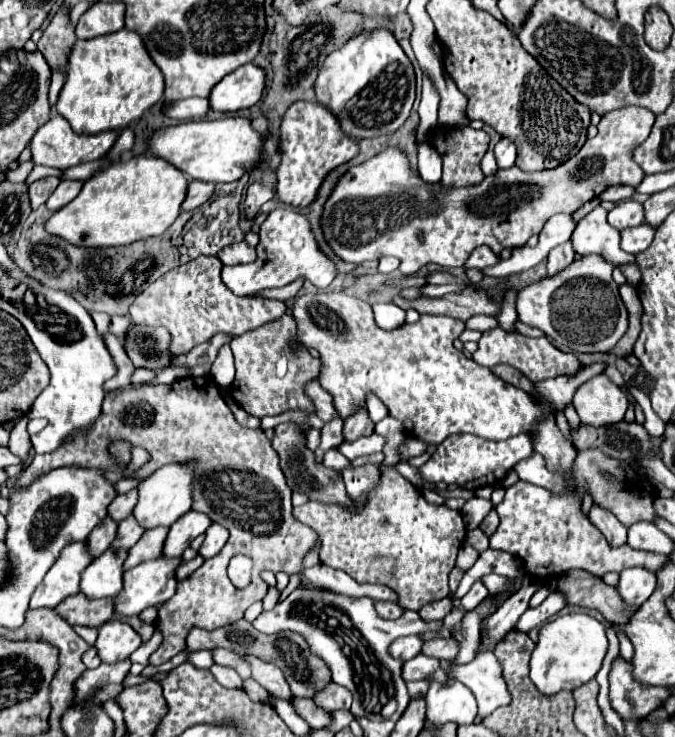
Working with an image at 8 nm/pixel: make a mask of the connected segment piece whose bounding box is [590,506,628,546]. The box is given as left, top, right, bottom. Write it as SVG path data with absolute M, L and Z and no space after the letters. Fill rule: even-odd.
M592 508L590 510L590 522L604 534L604 538L612 544L612 546L622 546L626 544L626 526L622 526L622 522L618 522L614 518L614 514L610 514L608 510L602 508Z

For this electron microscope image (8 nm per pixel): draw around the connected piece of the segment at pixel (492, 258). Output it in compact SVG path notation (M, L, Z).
M478 246L478 248L470 254L470 258L466 260L464 270L468 270L468 268L486 268L486 266L492 266L492 264L496 264L496 262L498 262L498 256L496 256L488 246Z

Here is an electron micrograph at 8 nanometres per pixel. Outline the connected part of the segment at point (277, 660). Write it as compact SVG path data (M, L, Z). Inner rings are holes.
M238 620L234 624L228 624L228 626L222 626L218 630L200 630L200 628L194 628L190 630L188 634L188 640L186 640L186 650L188 652L194 652L194 650L214 650L214 648L228 648L240 656L246 656L246 654L252 654L252 656L258 656L260 660L264 662L272 662L276 664L284 676L286 676L286 682L290 684L292 688L292 694L298 696L298 698L312 698L314 692L318 692L330 678L330 668L326 666L326 662L320 658L320 656L314 656L310 652L310 646L306 644L306 638L304 636L298 636L294 632L280 632L280 634L262 634L258 632L248 620Z

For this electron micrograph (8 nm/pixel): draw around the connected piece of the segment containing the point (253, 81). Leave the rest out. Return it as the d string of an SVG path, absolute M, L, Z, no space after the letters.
M244 64L224 76L210 92L214 112L238 112L260 102L266 86L266 74L254 64Z

